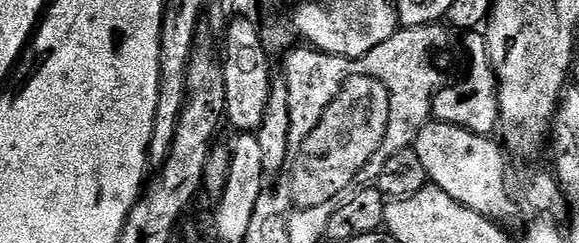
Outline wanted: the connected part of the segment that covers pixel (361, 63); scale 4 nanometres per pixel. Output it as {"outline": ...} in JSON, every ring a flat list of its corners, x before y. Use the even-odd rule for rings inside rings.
{"outline":[[432,25,429,27,403,27,396,29,389,41,381,41,377,49,365,53,360,59,341,59,338,55,325,55,310,46,303,45,299,51,299,59,295,55,288,54,286,81,289,89,289,105,292,109,299,107,299,99,315,99,314,101,321,113,327,113,333,103,343,95,345,85,353,77,351,73,367,73,377,75,383,79,393,93,393,125,389,129,385,147,379,151,379,155,373,159,369,169,363,171,361,177,357,177,357,193,361,193,366,187,372,186,378,180,381,169,385,169,385,161,402,156,403,151,412,146,419,130,432,118,431,102,435,92,441,86,439,71,431,60,431,54,435,51,438,43,447,39,448,28,443,25]]}

